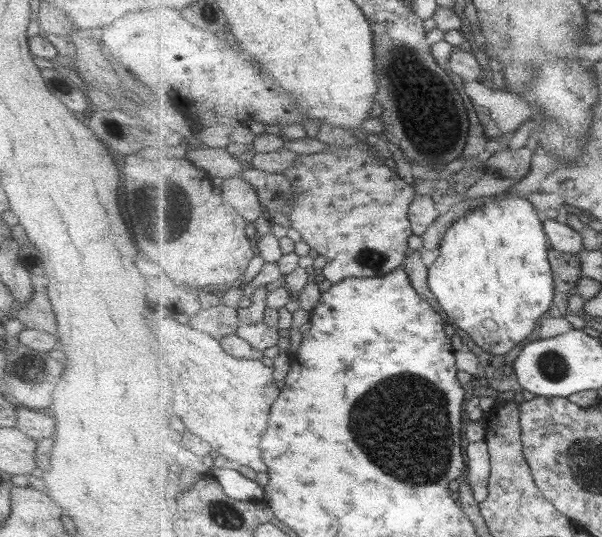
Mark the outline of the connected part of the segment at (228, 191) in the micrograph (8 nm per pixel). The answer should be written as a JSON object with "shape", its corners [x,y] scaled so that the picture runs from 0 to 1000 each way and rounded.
{"shape":[[[402,330],[384,331],[369,341],[372,380],[389,387],[410,415],[435,404],[432,363],[415,339]]]}

